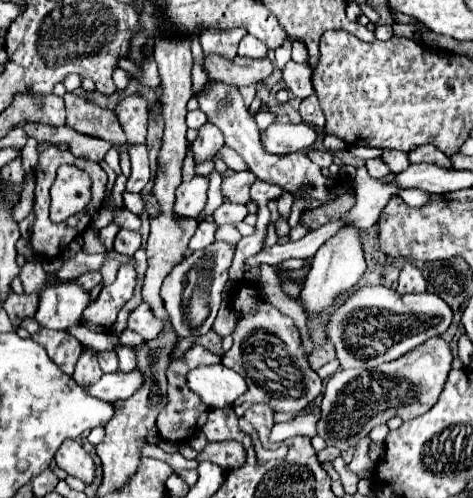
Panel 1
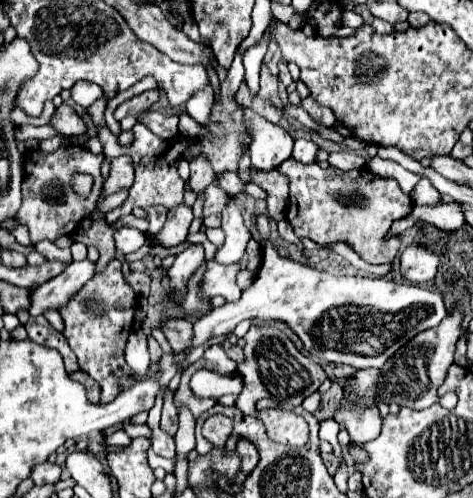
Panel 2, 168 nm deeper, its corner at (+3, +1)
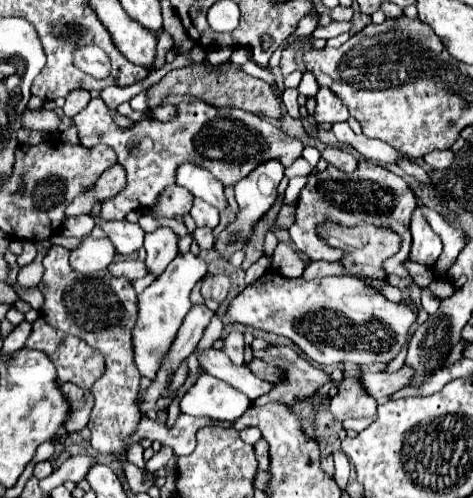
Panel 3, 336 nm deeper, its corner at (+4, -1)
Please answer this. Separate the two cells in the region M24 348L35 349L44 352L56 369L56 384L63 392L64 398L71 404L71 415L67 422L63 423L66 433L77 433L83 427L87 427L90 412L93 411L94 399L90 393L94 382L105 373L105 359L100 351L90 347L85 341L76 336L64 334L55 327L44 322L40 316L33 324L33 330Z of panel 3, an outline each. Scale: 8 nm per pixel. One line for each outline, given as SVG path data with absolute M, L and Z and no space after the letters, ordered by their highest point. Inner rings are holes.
M42 316L33 324L33 330L24 344L24 348L44 352L50 358L56 369L56 384L59 387L69 382L77 384L77 387L91 389L94 382L105 373L105 359L100 351L90 347L82 339L64 334L48 325Z
M64 383L60 386L64 398L71 404L71 415L63 423L66 433L77 433L87 427L90 412L93 411L94 399L89 389L77 387L75 383Z

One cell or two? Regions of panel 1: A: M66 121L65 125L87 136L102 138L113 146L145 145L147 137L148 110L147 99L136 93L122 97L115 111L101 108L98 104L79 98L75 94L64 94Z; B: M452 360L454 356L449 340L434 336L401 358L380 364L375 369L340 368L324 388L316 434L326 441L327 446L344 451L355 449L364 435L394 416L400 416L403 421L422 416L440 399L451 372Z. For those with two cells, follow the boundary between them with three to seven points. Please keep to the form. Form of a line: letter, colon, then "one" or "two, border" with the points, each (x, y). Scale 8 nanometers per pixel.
A: two, border (115, 111), (115, 116), (123, 129), (127, 144)
B: one

